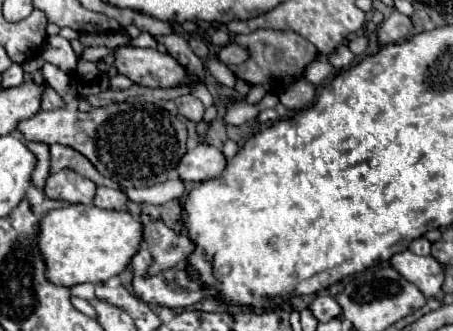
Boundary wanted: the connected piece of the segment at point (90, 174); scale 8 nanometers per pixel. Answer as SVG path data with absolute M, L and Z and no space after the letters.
M51 145L51 173L57 173L61 169L73 169L79 175L91 179L95 185L105 185L105 187L117 187L111 179L105 179L87 157L83 157L79 151L67 147L67 145Z

